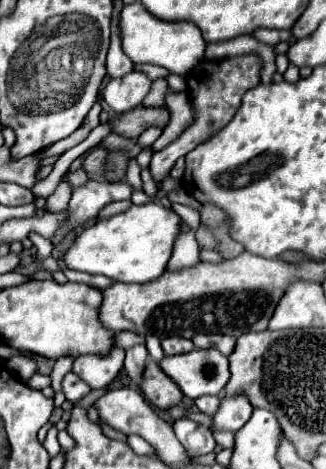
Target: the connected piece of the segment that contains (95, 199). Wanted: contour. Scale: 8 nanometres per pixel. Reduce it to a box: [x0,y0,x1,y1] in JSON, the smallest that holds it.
[69,180,131,226]

